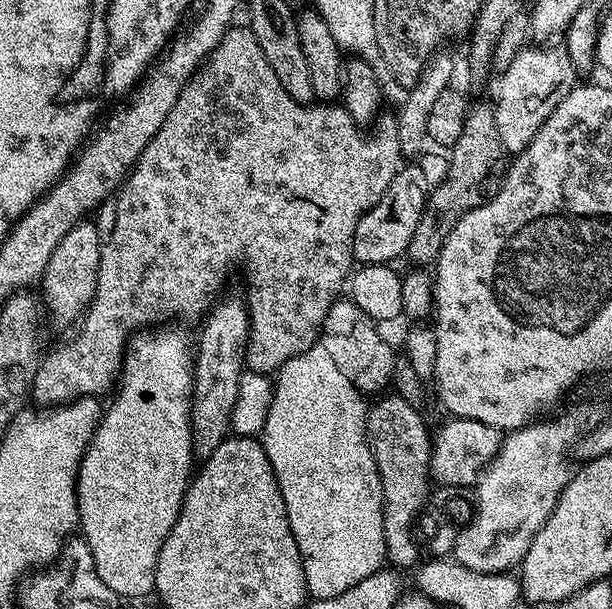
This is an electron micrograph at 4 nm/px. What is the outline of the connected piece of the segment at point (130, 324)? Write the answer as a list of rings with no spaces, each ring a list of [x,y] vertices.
[[[248,25],[230,27],[215,45],[208,59],[189,78],[187,85],[183,85],[183,93],[179,93],[167,121],[163,121],[159,133],[151,137],[147,149],[143,149],[133,170],[129,172],[125,182],[116,192],[117,212],[113,215],[113,228],[110,229],[109,235],[107,231],[107,238],[101,248],[95,297],[89,302],[84,315],[81,316],[79,326],[72,332],[74,333],[73,339],[59,344],[50,355],[44,356],[41,368],[37,371],[33,382],[32,402],[34,404],[37,402],[38,408],[49,409],[54,405],[71,403],[74,399],[101,397],[104,391],[112,392],[118,382],[121,365],[125,361],[125,348],[130,336],[142,329],[152,328],[154,325],[168,324],[165,323],[168,319],[198,318],[197,320],[200,320],[213,306],[219,295],[217,290],[224,285],[229,270],[236,263],[242,263],[245,266],[245,279],[249,282],[247,306],[251,326],[249,343],[245,346],[246,368],[258,376],[269,377],[280,371],[281,366],[291,357],[299,357],[299,353],[315,346],[328,310],[339,299],[342,294],[340,291],[343,291],[350,278],[351,268],[349,269],[349,266],[353,267],[355,263],[353,257],[355,229],[361,218],[377,204],[379,197],[387,193],[387,185],[391,185],[395,173],[403,166],[397,117],[396,114],[389,114],[382,114],[377,122],[372,124],[371,130],[366,133],[358,127],[351,113],[347,113],[343,105],[338,105],[333,101],[314,101],[310,104],[295,102],[291,93],[287,93],[287,89],[279,85],[279,77],[275,77],[275,69],[267,65],[267,57],[263,57],[263,49],[259,49],[259,41],[255,41],[253,30]]]

